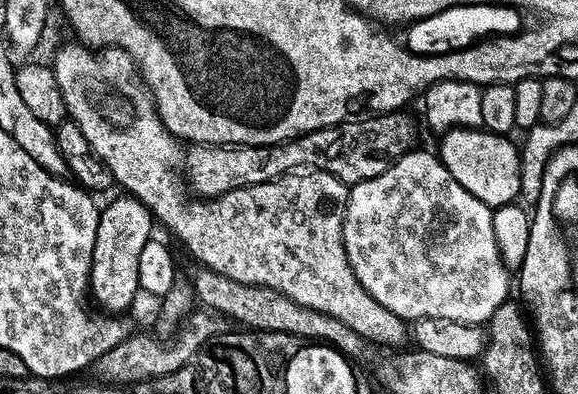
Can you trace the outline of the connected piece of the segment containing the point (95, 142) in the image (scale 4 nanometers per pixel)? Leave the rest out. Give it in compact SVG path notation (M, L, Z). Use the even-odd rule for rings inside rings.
M84 45L75 46L76 47L62 48L56 55L56 63L54 62L56 80L64 94L64 100L68 106L71 122L76 123L80 127L80 131L86 137L90 149L108 167L108 172L112 175L113 180L115 180L119 186L121 183L121 185L128 190L125 192L127 192L131 198L146 204L147 207L152 210L153 216L155 216L159 222L161 219L161 221L164 222L190 250L192 250L193 255L196 257L197 261L200 262L199 266L201 268L213 271L219 275L230 277L234 281L238 281L247 287L274 289L278 293L290 297L290 301L294 301L306 309L314 309L320 313L326 313L338 321L342 321L344 325L350 329L354 329L354 333L358 333L360 337L365 339L367 344L372 345L372 343L378 343L382 347L400 347L396 349L407 348L404 346L406 346L407 343L410 343L409 324L402 317L390 313L390 309L378 305L378 301L374 301L374 297L370 297L370 293L366 293L362 281L358 281L358 277L350 265L350 257L346 253L346 245L344 244L344 214L348 211L348 197L350 194L350 188L347 183L338 181L338 177L334 177L325 171L305 170L303 173L286 175L283 179L275 179L274 182L267 183L266 185L254 185L253 187L247 187L246 189L231 191L230 193L223 195L220 199L210 199L207 201L197 201L195 198L192 198L193 200L188 199L189 192L182 182L182 175L179 171L180 165L178 162L178 155L180 153L181 156L182 153L181 144L178 142L175 135L169 133L166 129L166 125L161 121L160 112L156 109L156 97L144 86L144 80L141 79L136 62L130 57L130 53L126 53L119 49L112 49L107 52L108 59L99 59L99 57L96 56L99 54L97 54L95 50L89 49Z

